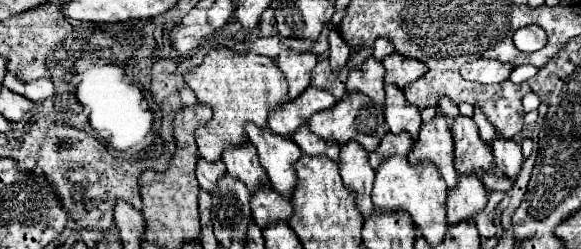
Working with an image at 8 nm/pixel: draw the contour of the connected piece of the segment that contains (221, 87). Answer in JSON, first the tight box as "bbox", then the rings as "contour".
{"bbox":[184,49,288,163],"contour":[[[212,49],[200,67],[196,67],[194,71],[184,75],[186,85],[196,93],[198,103],[206,103],[212,107],[214,117],[212,121],[204,127],[198,129],[198,153],[202,159],[206,159],[208,163],[216,163],[222,159],[222,153],[226,147],[230,145],[246,145],[246,131],[244,127],[248,123],[254,123],[256,127],[264,129],[268,123],[268,113],[272,113],[276,107],[284,105],[288,101],[288,85],[284,79],[284,73],[276,67],[276,63],[264,55],[256,55],[256,53],[232,53],[228,49]]]}

